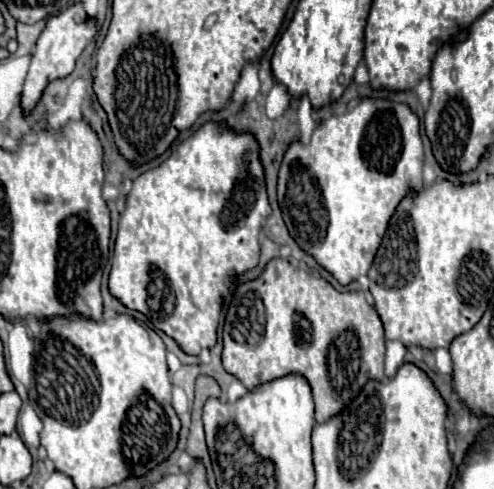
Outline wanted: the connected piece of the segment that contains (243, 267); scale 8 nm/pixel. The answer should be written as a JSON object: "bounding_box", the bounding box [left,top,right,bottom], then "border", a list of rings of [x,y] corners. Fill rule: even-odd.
{"bounding_box":[110,122,270,354],"border":[[[206,122],[194,136],[188,140],[180,142],[180,146],[172,152],[168,160],[164,160],[158,168],[138,176],[132,184],[132,192],[128,194],[126,208],[120,214],[120,226],[118,226],[118,238],[116,238],[116,248],[114,248],[114,260],[112,260],[112,270],[110,270],[110,292],[116,300],[120,300],[126,308],[136,310],[144,314],[154,328],[162,330],[164,334],[172,336],[176,344],[186,352],[186,354],[200,354],[204,348],[212,348],[216,344],[216,330],[218,330],[218,320],[222,312],[224,298],[230,294],[230,286],[236,282],[236,278],[258,264],[260,256],[260,246],[258,246],[258,236],[262,230],[262,220],[270,216],[270,204],[266,196],[266,184],[264,184],[264,172],[262,164],[258,160],[258,144],[252,134],[234,134],[228,128],[220,128],[212,122]]]}

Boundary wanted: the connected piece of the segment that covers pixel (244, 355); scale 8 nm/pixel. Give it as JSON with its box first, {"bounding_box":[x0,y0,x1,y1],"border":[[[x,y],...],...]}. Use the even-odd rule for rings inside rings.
{"bounding_box":[222,258,384,422],"border":[[[284,258],[272,260],[262,276],[254,282],[244,282],[236,288],[224,324],[222,364],[228,374],[240,380],[248,392],[264,382],[300,374],[312,388],[316,404],[316,422],[326,422],[356,400],[364,382],[384,382],[384,330],[382,322],[362,292],[338,292],[326,280],[312,276],[308,270],[294,270]]]}

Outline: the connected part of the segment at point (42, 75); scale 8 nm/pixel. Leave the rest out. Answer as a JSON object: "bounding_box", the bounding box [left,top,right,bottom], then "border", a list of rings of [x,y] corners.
{"bounding_box":[20,4,96,116],"border":[[[74,4],[66,10],[62,10],[60,14],[52,16],[44,28],[44,32],[40,34],[34,50],[32,50],[32,62],[30,62],[30,70],[28,70],[28,76],[24,80],[24,88],[22,88],[22,100],[20,100],[20,106],[24,110],[24,116],[28,116],[36,104],[40,102],[42,98],[42,92],[44,88],[48,86],[50,80],[56,80],[56,78],[66,78],[68,74],[72,74],[74,70],[74,64],[78,60],[78,56],[82,54],[84,46],[94,38],[96,34],[96,24],[94,20],[90,22],[78,22],[78,18],[82,16],[82,6],[80,4]]]}

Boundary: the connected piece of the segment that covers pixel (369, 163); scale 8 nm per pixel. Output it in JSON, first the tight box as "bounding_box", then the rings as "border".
{"bounding_box":[278,98,422,286],"border":[[[364,98],[354,110],[324,120],[314,130],[310,144],[290,144],[280,166],[278,204],[290,236],[342,286],[348,286],[358,276],[366,276],[380,248],[380,238],[384,238],[384,230],[388,230],[392,210],[396,210],[408,190],[422,190],[422,160],[420,122],[404,104],[388,98]]]}

